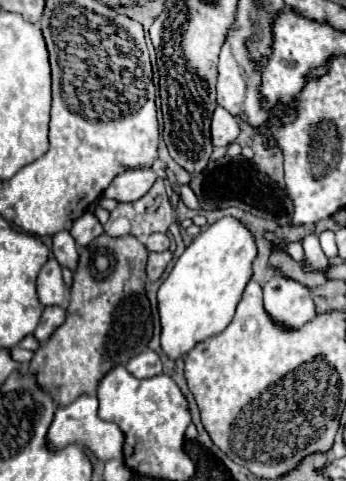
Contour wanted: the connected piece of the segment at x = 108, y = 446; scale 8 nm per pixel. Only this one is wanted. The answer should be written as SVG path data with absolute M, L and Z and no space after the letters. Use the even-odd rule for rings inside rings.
M91 394L81 396L73 404L59 408L55 412L55 418L47 430L47 448L49 448L49 452L61 452L69 444L79 444L79 446L91 450L97 456L97 460L101 460L101 462L109 462L113 458L123 456L123 450L121 450L123 434L117 424L103 422L97 418L97 396L91 396Z

